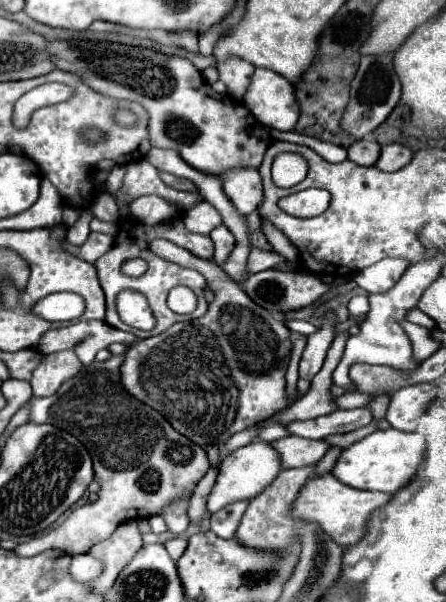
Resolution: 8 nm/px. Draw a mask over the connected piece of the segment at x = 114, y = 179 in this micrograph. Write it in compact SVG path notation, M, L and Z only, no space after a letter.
M116 165L109 173L106 181L107 189L110 194L116 193L122 186L126 172L126 165Z

